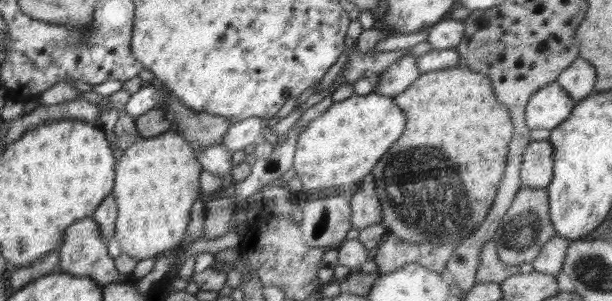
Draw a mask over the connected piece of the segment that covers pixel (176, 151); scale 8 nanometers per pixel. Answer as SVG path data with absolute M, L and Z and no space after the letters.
M167 131L158 136L152 138L141 137L133 145L130 145L124 150L122 157L116 161L115 177L112 194L114 195L117 204L117 215L115 222L115 233L113 239L119 243L119 247L123 254L132 255L138 260L149 259L151 257L157 257L159 254L168 254L185 244L186 229L190 223L191 206L199 198L201 191L199 187L199 175L203 171L202 165L196 160L194 156L194 150L190 146L190 143L185 141L184 137L177 133L177 131Z

